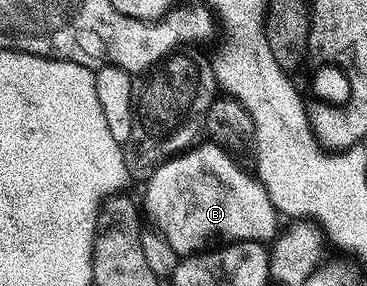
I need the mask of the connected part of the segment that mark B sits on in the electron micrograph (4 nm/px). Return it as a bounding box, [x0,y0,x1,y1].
[141,141,281,257]

